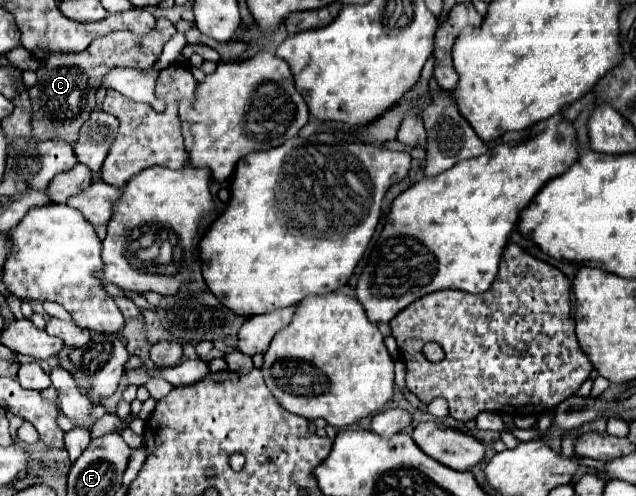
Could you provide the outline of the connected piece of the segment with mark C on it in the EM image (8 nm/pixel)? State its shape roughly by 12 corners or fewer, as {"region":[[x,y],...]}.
{"region":[[112,32],[51,54],[30,88],[32,136],[74,144],[112,68],[150,68],[176,34]]}

